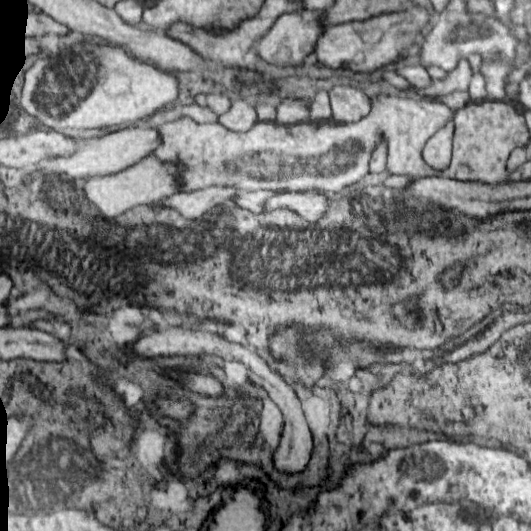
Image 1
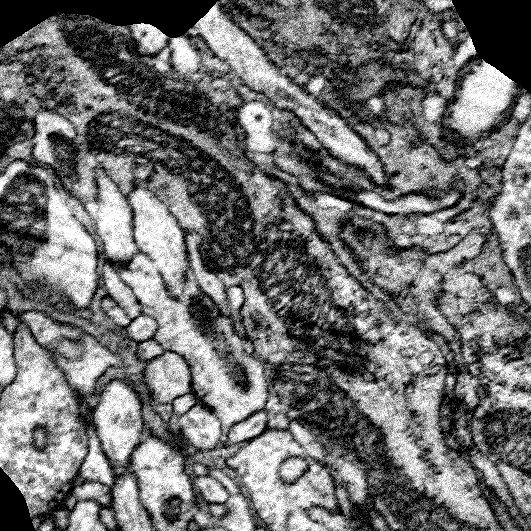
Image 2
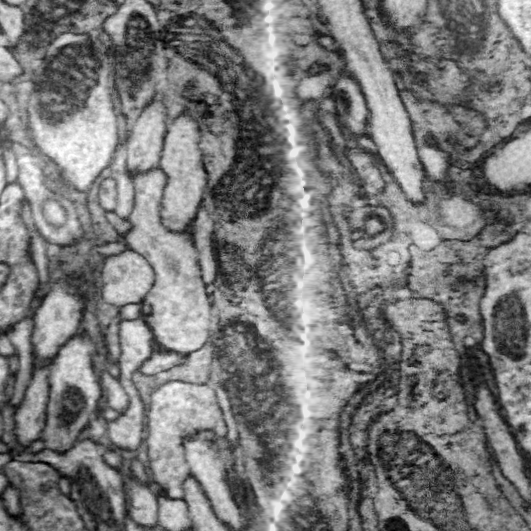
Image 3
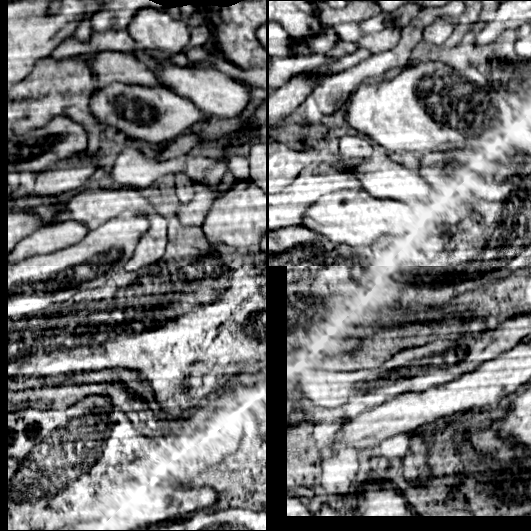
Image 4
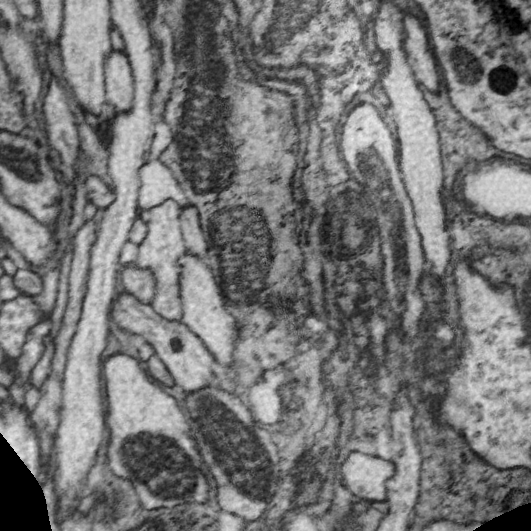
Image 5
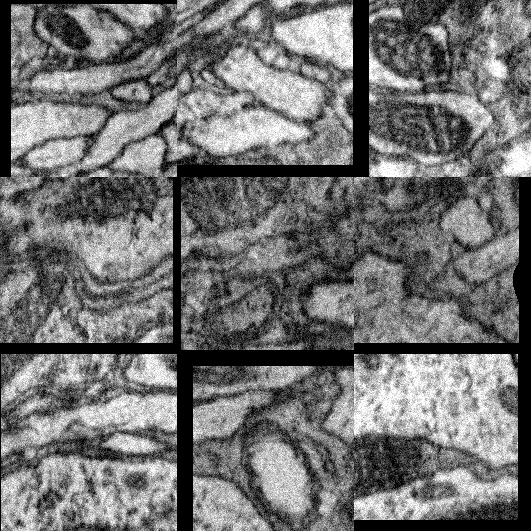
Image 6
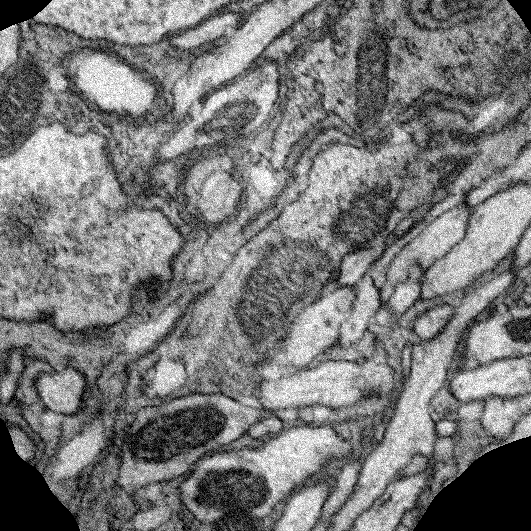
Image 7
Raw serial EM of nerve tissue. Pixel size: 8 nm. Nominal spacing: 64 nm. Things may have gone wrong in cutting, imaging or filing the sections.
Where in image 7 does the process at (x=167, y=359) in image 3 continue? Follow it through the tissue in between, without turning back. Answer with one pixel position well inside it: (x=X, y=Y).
(x=431, y=323)

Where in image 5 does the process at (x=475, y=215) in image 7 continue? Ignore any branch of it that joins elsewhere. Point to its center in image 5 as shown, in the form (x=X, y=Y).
(x=85, y=41)

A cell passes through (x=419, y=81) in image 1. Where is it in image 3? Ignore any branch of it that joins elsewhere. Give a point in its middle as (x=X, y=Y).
(x=112, y=388)

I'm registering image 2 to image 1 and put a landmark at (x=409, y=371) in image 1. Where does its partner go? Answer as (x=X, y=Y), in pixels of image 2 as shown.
(x=456, y=320)

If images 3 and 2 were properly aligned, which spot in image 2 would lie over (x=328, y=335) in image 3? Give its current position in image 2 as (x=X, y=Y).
(x=381, y=357)

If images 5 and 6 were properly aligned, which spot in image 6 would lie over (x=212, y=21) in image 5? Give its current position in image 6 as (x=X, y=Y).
(x=1, y=250)

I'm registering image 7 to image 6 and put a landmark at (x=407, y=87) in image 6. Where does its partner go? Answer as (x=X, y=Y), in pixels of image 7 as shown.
(x=198, y=462)

